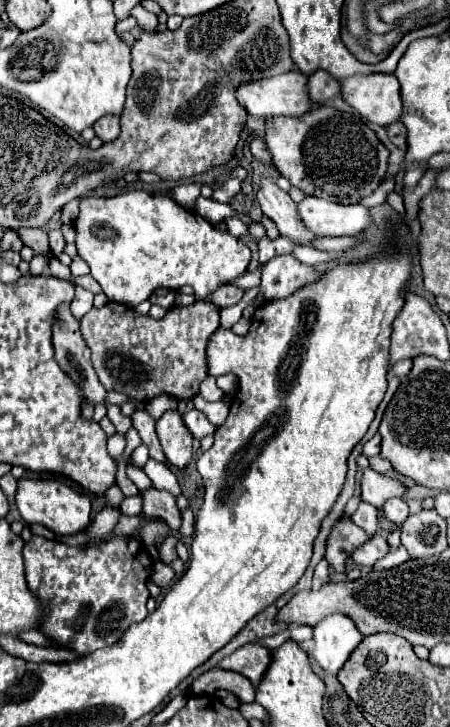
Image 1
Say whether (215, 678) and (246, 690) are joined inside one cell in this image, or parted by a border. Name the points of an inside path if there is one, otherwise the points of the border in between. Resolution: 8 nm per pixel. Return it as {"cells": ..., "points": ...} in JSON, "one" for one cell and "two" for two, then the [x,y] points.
{"cells":"one","points":[[231,684]]}

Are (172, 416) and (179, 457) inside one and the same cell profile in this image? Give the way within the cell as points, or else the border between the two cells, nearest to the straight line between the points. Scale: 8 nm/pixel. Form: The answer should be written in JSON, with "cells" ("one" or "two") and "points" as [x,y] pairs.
{"cells":"one","points":[[180,436]]}

